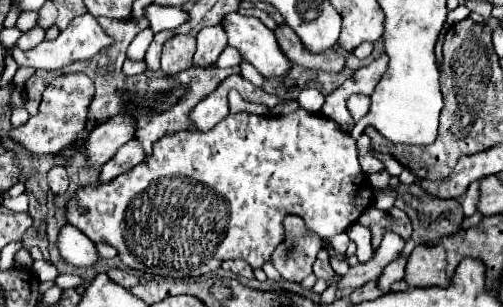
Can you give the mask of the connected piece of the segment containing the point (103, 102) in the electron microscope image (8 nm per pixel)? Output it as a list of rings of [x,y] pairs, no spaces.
[[[145,17],[139,19],[127,19],[127,21],[111,21],[111,19],[103,19],[103,27],[107,31],[107,35],[111,35],[115,41],[109,49],[103,49],[101,53],[97,53],[93,59],[89,61],[81,61],[81,63],[73,63],[67,65],[59,71],[45,71],[45,69],[37,69],[29,81],[25,83],[25,95],[29,97],[29,101],[25,103],[25,109],[35,115],[37,113],[37,105],[41,103],[41,93],[43,89],[57,77],[63,73],[87,73],[93,81],[95,81],[95,97],[89,105],[89,119],[87,119],[87,127],[83,131],[83,135],[79,135],[79,139],[75,143],[71,143],[71,147],[67,147],[67,151],[59,151],[59,155],[63,157],[73,157],[77,147],[87,139],[89,131],[95,125],[105,123],[107,119],[115,117],[115,115],[131,115],[135,119],[135,139],[139,139],[139,143],[143,143],[143,151],[145,151],[145,159],[147,161],[151,157],[151,145],[155,141],[159,141],[163,135],[173,135],[175,131],[195,131],[195,127],[191,125],[191,121],[187,121],[189,111],[201,101],[205,99],[225,77],[239,73],[239,67],[233,69],[219,69],[219,67],[207,67],[207,69],[189,69],[189,71],[181,71],[175,73],[167,79],[155,79],[149,81],[147,77],[125,77],[121,71],[121,65],[125,61],[125,51],[127,45],[133,41],[133,37],[137,35],[135,31],[149,27]]]

